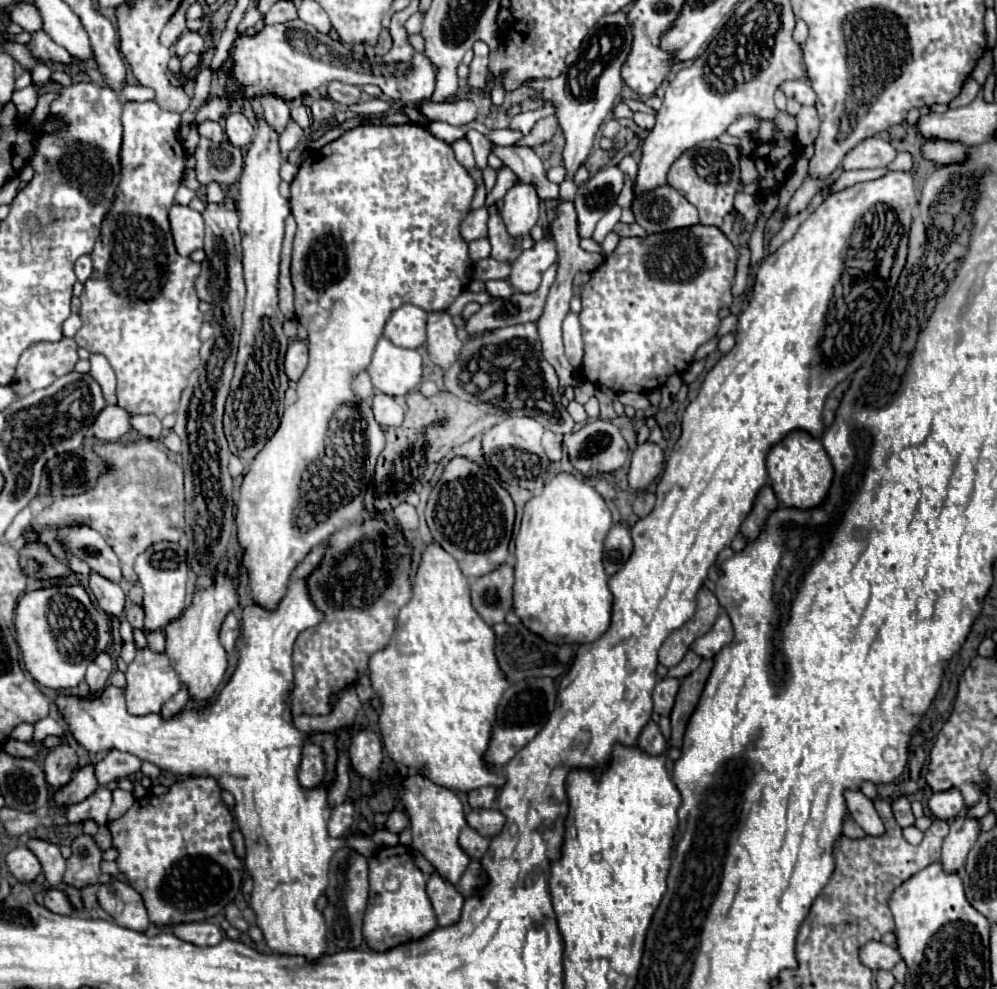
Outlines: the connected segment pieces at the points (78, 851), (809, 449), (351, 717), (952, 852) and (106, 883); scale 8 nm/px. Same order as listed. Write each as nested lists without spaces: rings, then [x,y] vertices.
[[[78,835],[72,841],[72,855],[66,859],[64,885],[82,889],[88,885],[96,885],[100,879],[100,861],[102,851],[94,843],[92,835]]]
[[[792,431],[776,443],[768,451],[766,469],[768,483],[772,485],[778,501],[786,507],[814,507],[814,503],[822,503],[822,495],[826,495],[826,487],[830,487],[830,479],[834,477],[834,467],[830,467],[830,459],[826,459],[822,443],[806,431]]]
[[[348,685],[338,703],[336,703],[336,709],[324,717],[310,717],[310,715],[296,715],[294,717],[294,725],[300,729],[300,731],[334,731],[334,729],[346,729],[350,727],[354,721],[356,721],[356,713],[360,709],[360,699],[356,695],[356,689],[354,685]]]
[[[956,817],[950,823],[950,833],[942,845],[942,863],[946,871],[960,871],[962,863],[966,863],[966,855],[974,845],[974,839],[980,831],[980,819],[972,817]]]
[[[108,877],[100,883],[96,893],[100,907],[112,915],[120,927],[130,927],[134,931],[146,931],[150,921],[142,901],[142,895],[134,891],[124,879]]]

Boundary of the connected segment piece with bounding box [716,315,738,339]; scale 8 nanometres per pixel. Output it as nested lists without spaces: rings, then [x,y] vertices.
[[[728,315],[726,319],[722,319],[716,337],[720,339],[720,337],[724,337],[724,335],[728,335],[728,333],[734,333],[734,331],[736,331],[736,323],[738,323],[738,315]]]

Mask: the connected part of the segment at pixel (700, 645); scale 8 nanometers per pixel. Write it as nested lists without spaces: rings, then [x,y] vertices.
[[[722,611],[722,613],[718,615],[716,623],[712,625],[712,629],[710,629],[706,635],[698,637],[698,639],[690,645],[690,649],[696,651],[702,659],[712,659],[724,645],[728,645],[728,643],[732,641],[732,637],[734,637],[732,623],[730,623],[728,615]]]

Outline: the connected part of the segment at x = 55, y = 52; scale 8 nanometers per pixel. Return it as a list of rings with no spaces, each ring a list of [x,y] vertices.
[[[42,29],[32,33],[32,39],[26,43],[26,47],[32,53],[32,57],[36,57],[36,59],[42,59],[42,61],[50,59],[50,61],[62,63],[62,65],[70,65],[72,63],[72,55],[64,47],[56,45],[50,39],[50,35],[46,35]]]

